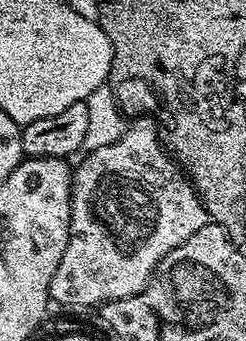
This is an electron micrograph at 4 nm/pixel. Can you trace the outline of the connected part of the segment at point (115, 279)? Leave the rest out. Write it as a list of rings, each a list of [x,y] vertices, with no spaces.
[[[132,122],[113,145],[87,151],[79,161],[71,185],[71,236],[65,257],[61,257],[61,265],[51,278],[49,299],[63,307],[98,308],[144,291],[159,262],[177,245],[189,241],[209,220],[195,186],[161,142],[160,128],[154,122]]]

